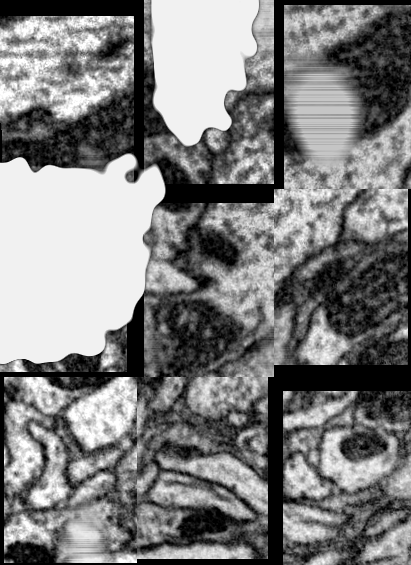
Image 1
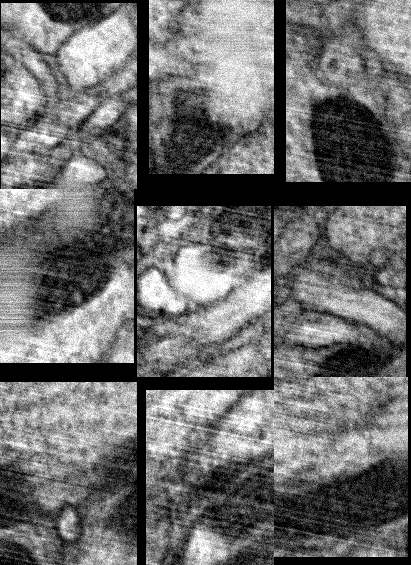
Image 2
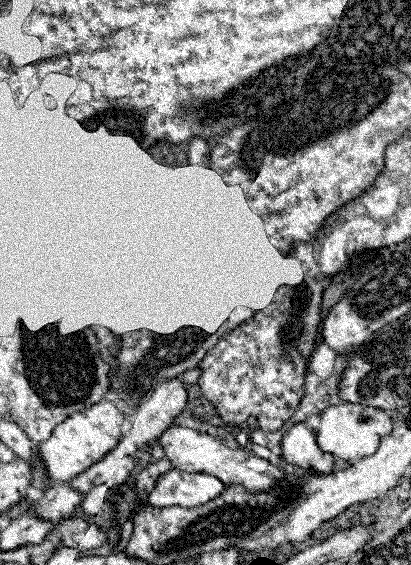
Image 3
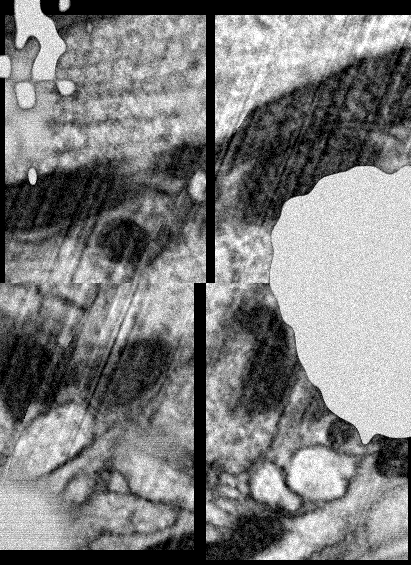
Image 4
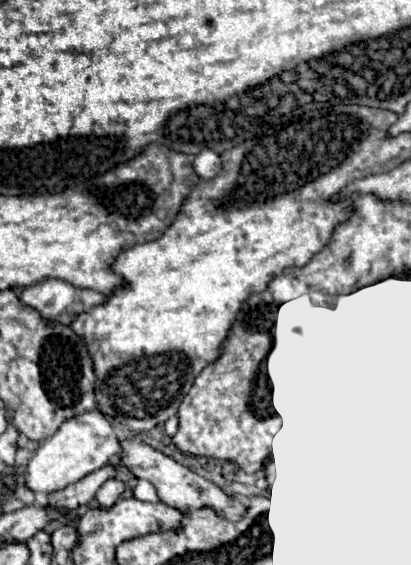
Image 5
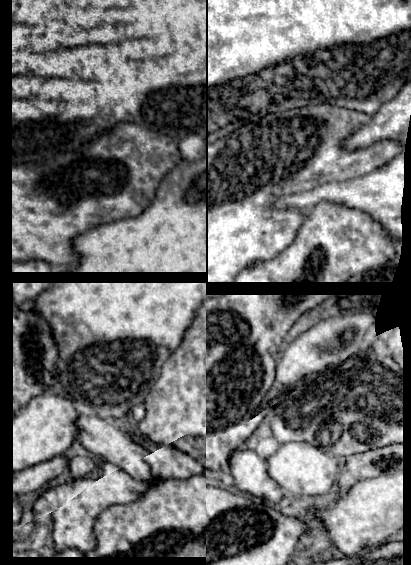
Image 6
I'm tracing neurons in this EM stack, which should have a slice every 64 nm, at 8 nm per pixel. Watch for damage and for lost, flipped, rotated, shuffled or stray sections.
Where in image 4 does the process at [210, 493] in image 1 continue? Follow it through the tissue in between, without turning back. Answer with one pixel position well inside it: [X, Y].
[107, 513]

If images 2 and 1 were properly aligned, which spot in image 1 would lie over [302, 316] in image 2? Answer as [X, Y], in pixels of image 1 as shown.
[158, 478]

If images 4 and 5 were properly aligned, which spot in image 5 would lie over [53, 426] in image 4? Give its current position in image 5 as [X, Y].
[80, 435]

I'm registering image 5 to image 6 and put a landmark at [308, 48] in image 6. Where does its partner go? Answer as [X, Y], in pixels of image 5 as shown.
[328, 48]

